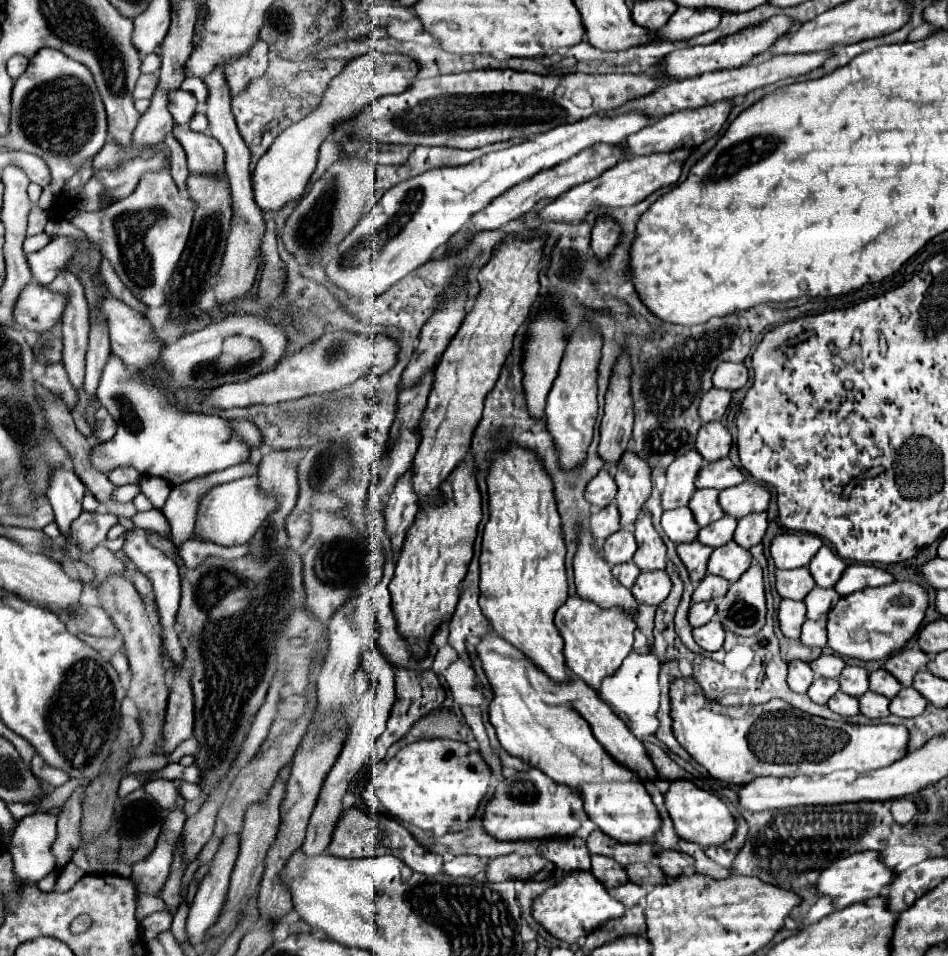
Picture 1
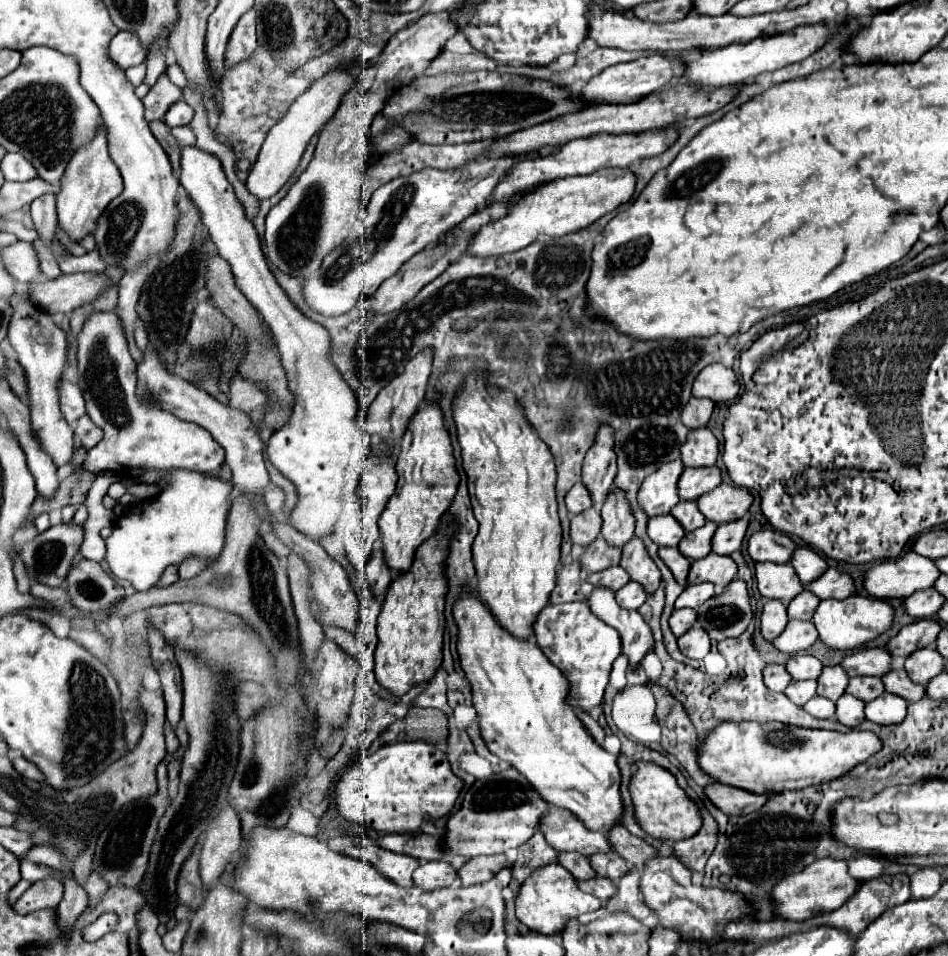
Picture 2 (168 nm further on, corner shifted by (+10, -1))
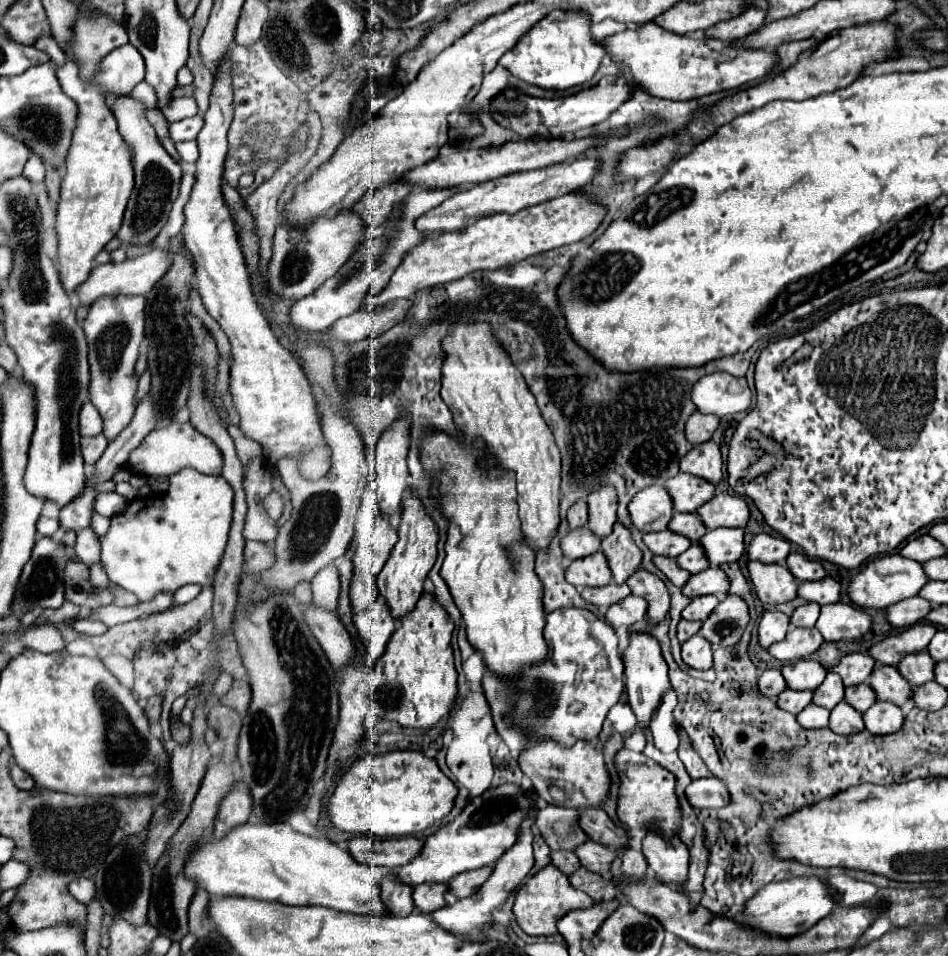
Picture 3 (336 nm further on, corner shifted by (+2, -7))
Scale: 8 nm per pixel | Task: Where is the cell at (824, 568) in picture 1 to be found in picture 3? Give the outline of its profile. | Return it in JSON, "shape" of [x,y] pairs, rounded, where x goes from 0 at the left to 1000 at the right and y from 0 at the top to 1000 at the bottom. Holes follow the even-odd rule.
{"shape":[[[843,576],[832,578],[830,593],[836,599],[836,604],[843,608],[862,608],[870,604],[870,595],[866,593],[866,589]]]}

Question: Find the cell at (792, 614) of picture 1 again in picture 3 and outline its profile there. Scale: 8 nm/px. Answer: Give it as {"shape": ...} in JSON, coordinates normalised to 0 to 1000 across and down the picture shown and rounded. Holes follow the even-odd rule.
{"shape":[[[807,639],[803,650],[801,650],[801,675],[805,679],[809,679],[813,673],[820,673],[824,668],[828,668],[828,662],[832,658],[832,645],[828,641],[822,639]]]}

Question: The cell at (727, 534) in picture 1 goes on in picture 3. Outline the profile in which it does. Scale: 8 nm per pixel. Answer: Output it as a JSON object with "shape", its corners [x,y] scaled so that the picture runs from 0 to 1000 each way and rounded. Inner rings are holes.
{"shape":[[[731,568],[723,578],[718,578],[718,581],[714,583],[714,589],[716,589],[723,597],[727,597],[729,601],[733,601],[733,599],[737,599],[737,597],[744,597],[744,595],[748,593],[748,587],[744,585],[744,576],[742,576],[735,568]]]}

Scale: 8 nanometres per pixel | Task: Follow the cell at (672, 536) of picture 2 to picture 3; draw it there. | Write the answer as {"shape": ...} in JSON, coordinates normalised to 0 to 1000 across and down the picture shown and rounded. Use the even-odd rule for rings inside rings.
{"shape":[[[701,553],[697,558],[680,558],[678,560],[678,568],[685,572],[685,576],[689,581],[701,581],[701,583],[714,583],[720,576],[727,574],[729,566]]]}

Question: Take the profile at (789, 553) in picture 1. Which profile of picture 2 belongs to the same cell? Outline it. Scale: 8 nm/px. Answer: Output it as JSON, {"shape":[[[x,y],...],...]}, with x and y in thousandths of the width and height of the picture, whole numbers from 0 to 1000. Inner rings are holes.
{"shape":[[[801,555],[794,558],[790,564],[790,581],[803,589],[803,587],[815,587],[815,589],[832,589],[841,570],[839,566],[824,558],[824,555]]]}

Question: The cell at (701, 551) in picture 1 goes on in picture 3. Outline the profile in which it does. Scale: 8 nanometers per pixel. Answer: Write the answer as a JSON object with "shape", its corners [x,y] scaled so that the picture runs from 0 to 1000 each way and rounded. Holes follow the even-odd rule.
{"shape":[[[689,583],[689,589],[693,591],[695,597],[699,597],[699,601],[701,601],[712,614],[720,614],[720,612],[725,610],[725,606],[729,604],[727,597],[718,595],[710,583]]]}

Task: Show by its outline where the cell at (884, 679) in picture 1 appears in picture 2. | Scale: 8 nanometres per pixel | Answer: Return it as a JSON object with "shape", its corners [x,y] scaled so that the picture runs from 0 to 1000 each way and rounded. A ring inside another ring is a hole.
{"shape":[[[900,708],[896,712],[893,725],[910,731],[912,735],[921,733],[923,729],[927,729],[929,725],[934,725],[934,717],[927,708]]]}

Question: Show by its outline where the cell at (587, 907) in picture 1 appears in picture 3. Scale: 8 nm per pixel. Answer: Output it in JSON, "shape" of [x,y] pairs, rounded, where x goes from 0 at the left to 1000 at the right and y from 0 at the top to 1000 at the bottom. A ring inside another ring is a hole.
{"shape":[[[585,905],[573,907],[571,911],[566,911],[564,915],[560,915],[547,930],[543,936],[543,947],[541,947],[541,955],[545,959],[547,970],[556,976],[556,978],[564,978],[564,980],[577,980],[577,978],[585,978],[588,976],[588,963],[602,951],[615,951],[615,949],[623,949],[626,942],[621,936],[617,936],[613,930],[607,930],[600,924],[600,917],[596,913],[592,913]]]}

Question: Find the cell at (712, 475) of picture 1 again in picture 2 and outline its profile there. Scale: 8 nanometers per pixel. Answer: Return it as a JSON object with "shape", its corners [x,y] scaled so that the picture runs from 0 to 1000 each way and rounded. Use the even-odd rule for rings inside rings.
{"shape":[[[725,488],[716,499],[716,520],[718,522],[737,522],[742,516],[752,514],[761,507],[761,491],[750,488]]]}

